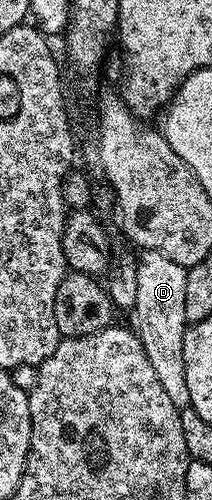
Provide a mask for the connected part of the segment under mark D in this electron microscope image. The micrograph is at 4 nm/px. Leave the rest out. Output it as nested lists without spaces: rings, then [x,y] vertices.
[[[141,251],[136,260],[138,288],[135,307],[131,312],[134,323],[132,326],[147,353],[147,361],[151,361],[160,383],[163,384],[167,397],[171,397],[177,408],[188,408],[187,369],[183,369],[183,337],[187,326],[187,268],[175,265],[171,257],[163,257],[163,253],[158,251]]]

